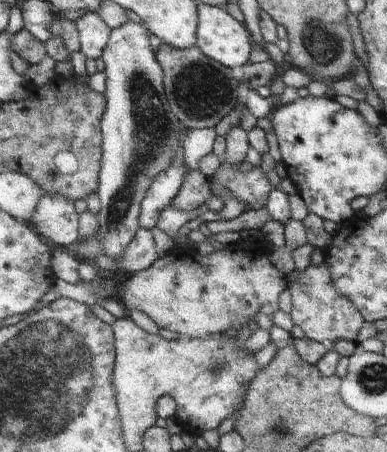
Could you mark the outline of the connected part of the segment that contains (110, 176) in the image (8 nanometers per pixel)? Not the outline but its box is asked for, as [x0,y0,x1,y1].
[97,19,182,258]

